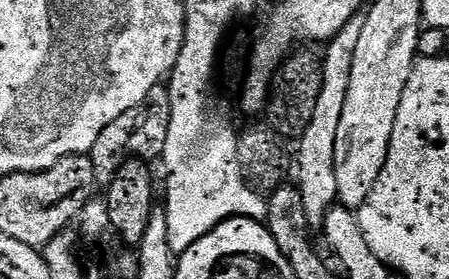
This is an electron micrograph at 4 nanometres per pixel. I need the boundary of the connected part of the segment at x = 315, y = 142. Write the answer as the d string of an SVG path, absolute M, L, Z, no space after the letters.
M357 16L348 22L346 28L337 34L327 47L328 54L324 56L324 84L319 94L318 104L312 113L312 121L307 126L304 135L299 139L298 150L298 189L303 198L303 208L306 211L308 226L313 230L321 229L329 211L338 200L338 180L336 168L336 148L341 137L340 126L346 98L349 94L349 82L353 70L353 59L356 56L358 42L365 30L365 17Z

